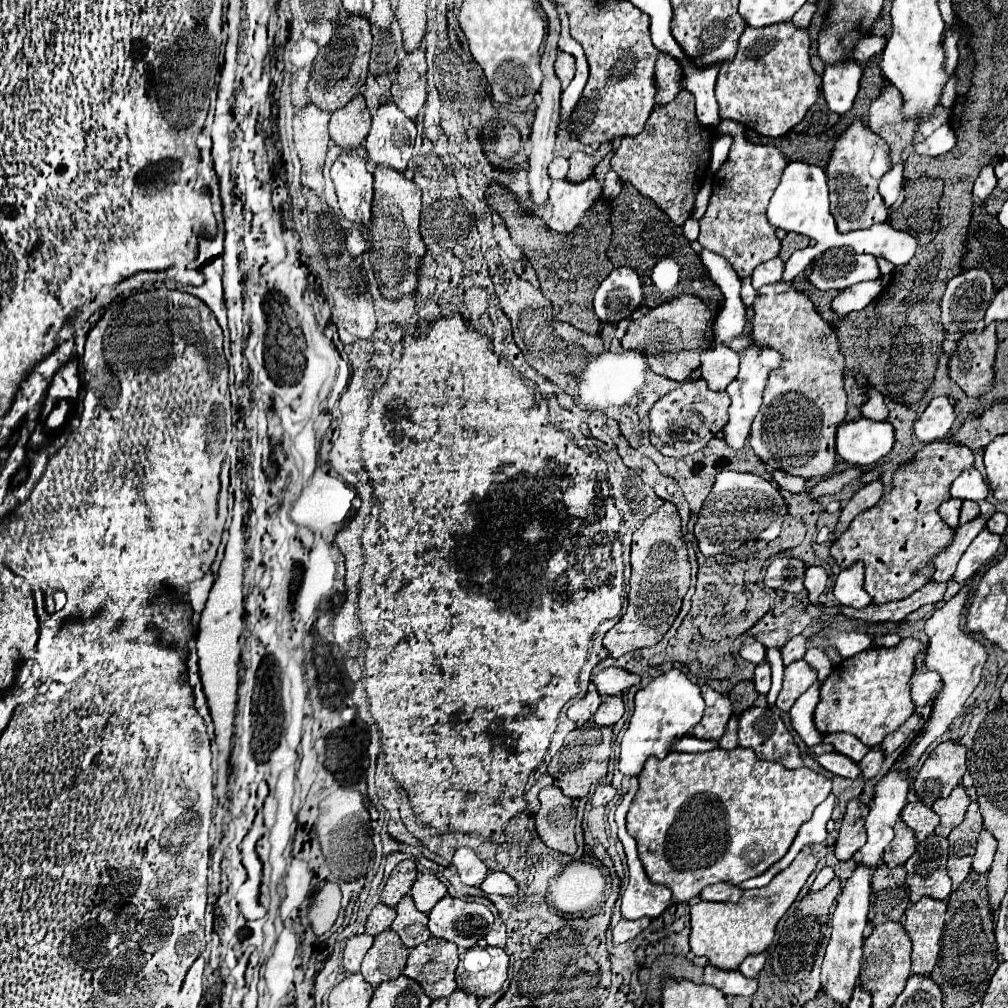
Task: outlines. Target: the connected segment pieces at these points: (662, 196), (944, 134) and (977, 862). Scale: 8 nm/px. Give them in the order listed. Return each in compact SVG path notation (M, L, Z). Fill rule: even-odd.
M680 92L676 100L652 110L644 130L634 138L622 138L610 164L622 182L632 184L642 196L648 196L664 210L672 222L682 226L694 208L694 198L710 162L710 146L716 130L700 126L694 110L694 96Z
M940 126L930 138L926 138L922 144L916 146L916 154L922 156L940 156L946 154L948 150L952 150L956 144L956 136L952 132L950 126Z
M982 830L978 846L976 846L974 860L972 860L972 870L976 874L986 874L992 866L994 854L996 854L996 840L992 838L992 834L988 830Z

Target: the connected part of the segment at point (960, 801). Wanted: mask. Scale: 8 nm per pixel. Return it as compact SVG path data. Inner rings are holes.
M956 786L948 798L936 800L932 806L932 810L940 816L940 824L936 828L936 834L948 836L954 826L962 824L962 818L964 818L968 804L970 804L970 798L962 786Z

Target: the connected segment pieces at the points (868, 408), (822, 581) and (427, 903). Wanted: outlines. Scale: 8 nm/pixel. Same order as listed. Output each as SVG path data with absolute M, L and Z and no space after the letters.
M854 376L856 382L866 390L866 402L864 406L860 406L860 412L864 418L870 418L870 420L886 420L888 416L888 408L886 408L886 402L884 402L884 396L868 384L868 380L864 376Z
M810 566L810 568L806 570L806 580L804 580L804 584L806 584L806 590L808 590L810 604L816 606L820 594L822 594L822 592L826 590L826 586L828 586L828 574L826 574L826 570L820 568L820 566Z
M420 874L418 880L412 886L412 898L416 902L416 908L424 914L428 914L434 904L444 898L446 894L446 886L432 874Z

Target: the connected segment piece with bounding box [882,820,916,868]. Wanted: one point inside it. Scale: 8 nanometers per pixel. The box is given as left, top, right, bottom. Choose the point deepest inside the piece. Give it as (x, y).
(902, 847)

